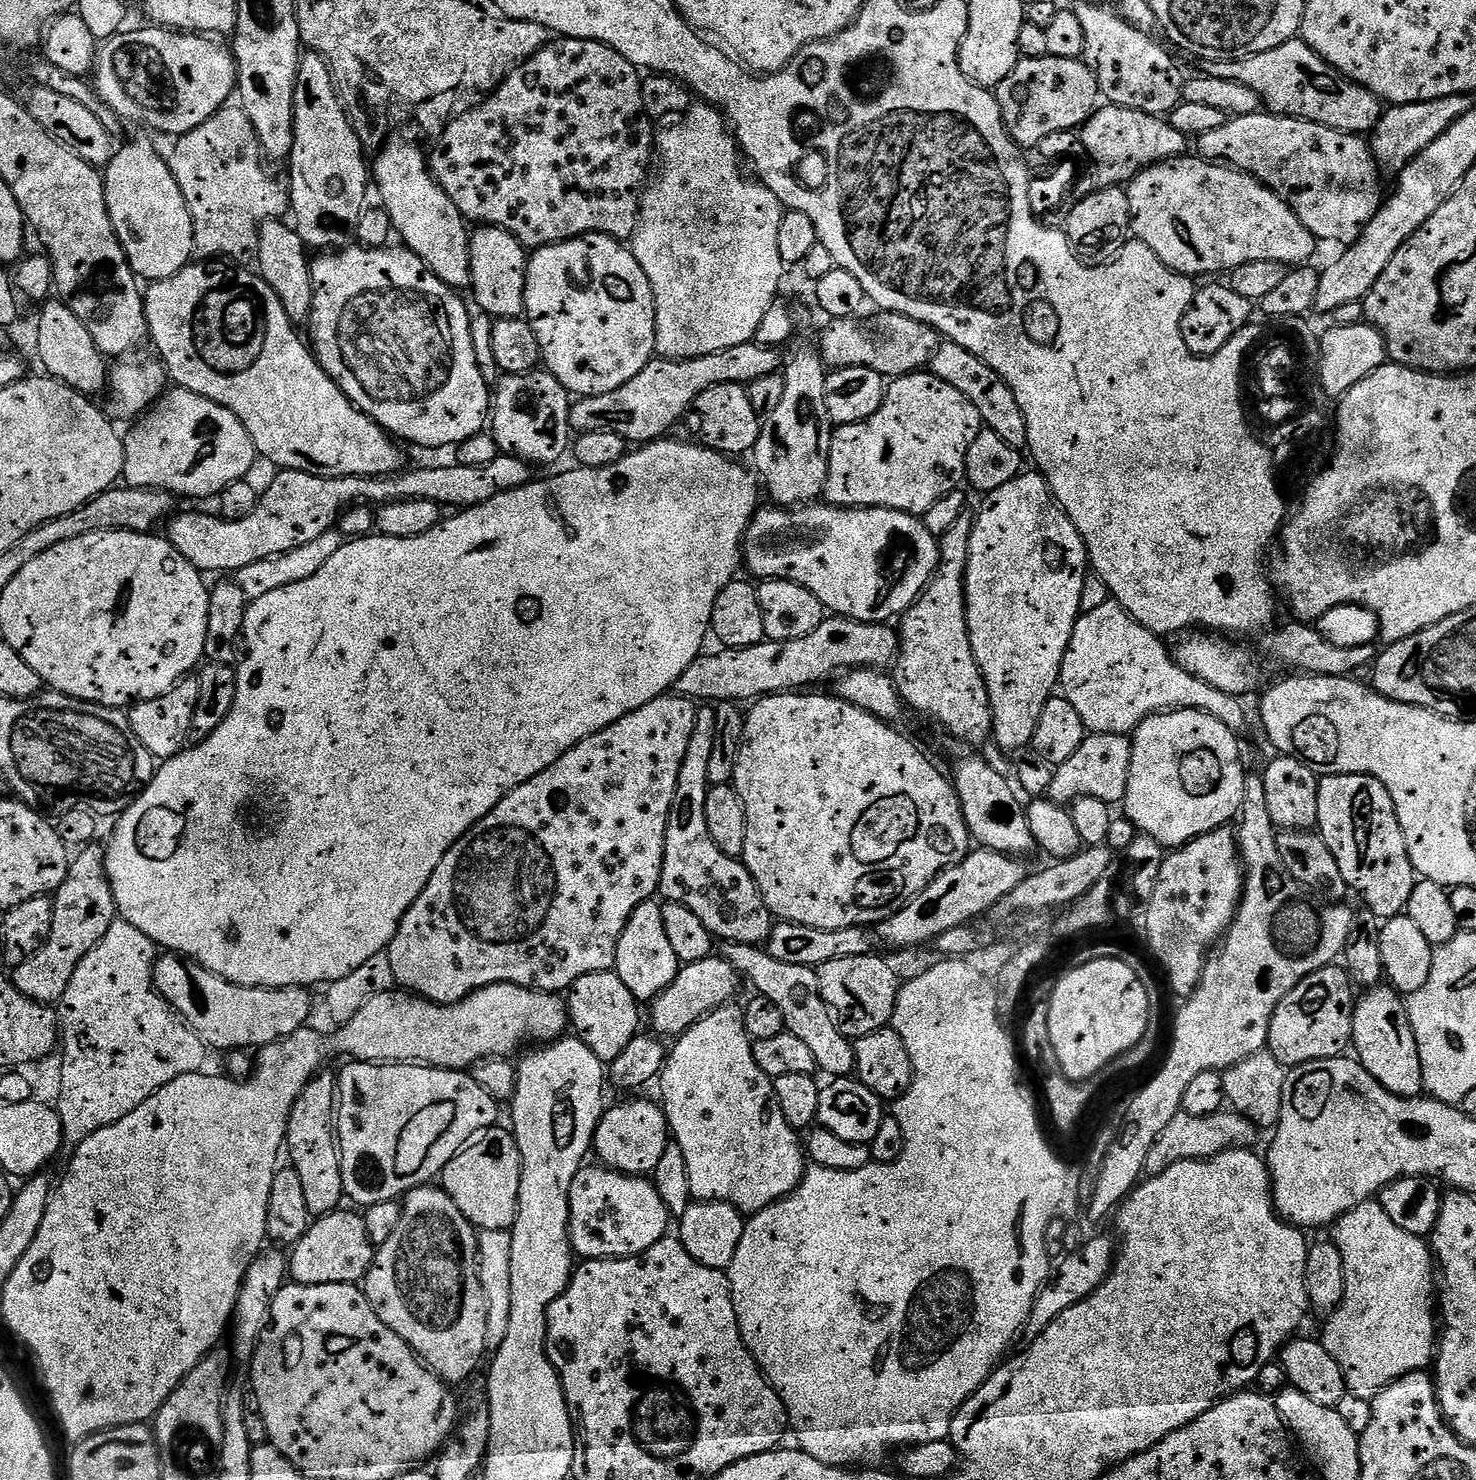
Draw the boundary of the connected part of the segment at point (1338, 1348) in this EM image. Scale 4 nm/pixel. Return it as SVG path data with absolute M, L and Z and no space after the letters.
M1376 1198L1342 1214L1342 1218L1331 1225L1331 1232L1331 1243L1336 1244L1338 1254L1342 1254L1346 1290L1336 1313L1327 1317L1322 1343L1330 1350L1334 1362L1342 1366L1348 1390L1358 1398L1371 1400L1387 1384L1411 1372L1423 1372L1433 1363L1438 1351L1438 1280L1434 1275L1434 1257L1429 1241L1401 1230Z

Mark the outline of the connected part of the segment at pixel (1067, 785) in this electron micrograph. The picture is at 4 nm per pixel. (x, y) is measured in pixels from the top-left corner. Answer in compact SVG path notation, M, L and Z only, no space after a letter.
M1118 733L1085 735L1082 746L1074 750L1072 757L1066 758L1066 762L1055 765L1047 799L1068 806L1079 796L1093 796L1105 800L1110 806L1119 805L1126 794L1131 757L1132 741L1127 735Z

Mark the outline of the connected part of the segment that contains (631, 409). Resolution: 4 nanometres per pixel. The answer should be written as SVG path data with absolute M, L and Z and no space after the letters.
M755 342L742 346L730 346L730 350L722 350L714 354L706 354L689 360L666 360L654 358L642 369L626 386L618 386L618 390L610 390L610 394L598 394L597 396L585 396L577 399L570 407L570 422L572 432L593 432L594 430L610 430L610 434L618 434L623 440L632 446L643 446L669 435L668 432L676 423L687 417L692 404L710 386L719 384L742 384L749 385L758 378L766 378L766 374L780 372L782 368L782 356L775 347L760 345Z

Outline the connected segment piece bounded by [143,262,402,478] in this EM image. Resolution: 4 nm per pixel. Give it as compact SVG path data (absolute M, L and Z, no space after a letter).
M192 262L180 272L165 280L158 280L147 285L144 297L144 317L148 319L148 335L150 344L156 347L155 355L165 372L168 373L169 381L175 387L185 388L202 398L210 398L218 402L226 410L230 410L240 419L242 426L250 434L257 453L277 465L280 470L319 470L324 474L336 476L363 476L365 478L379 478L391 476L401 471L400 452L395 448L393 437L385 432L380 425L375 424L366 413L361 412L351 400L348 399L339 386L332 381L322 370L322 366L316 361L316 357L309 345L300 341L297 325L282 310L282 302L278 302L278 294L270 290L270 286L255 271L247 272L244 266L233 266L228 262Z

